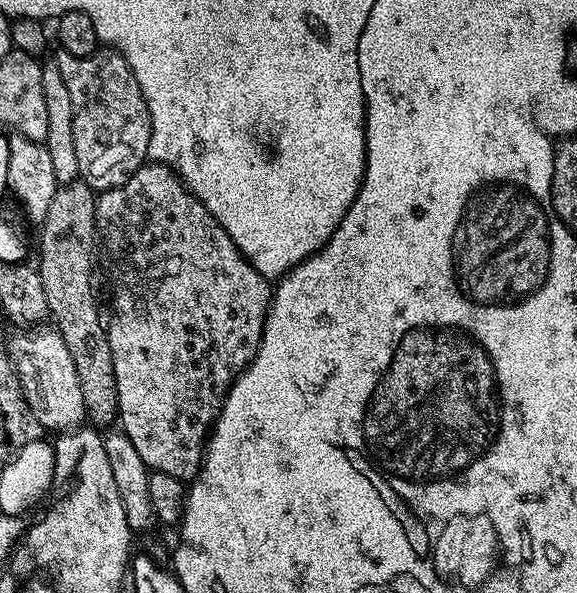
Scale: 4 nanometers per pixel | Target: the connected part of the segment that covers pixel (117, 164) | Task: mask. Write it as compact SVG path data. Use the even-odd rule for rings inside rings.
M102 49L90 56L88 59L76 59L66 57L61 60L60 66L64 73L64 81L69 83L70 87L74 87L74 95L78 95L78 99L73 99L72 103L78 103L78 127L82 127L82 135L78 135L78 139L82 139L82 143L76 146L76 161L78 162L78 175L81 182L84 182L95 193L101 193L124 185L124 181L128 181L128 177L139 167L143 166L148 159L148 145L150 144L150 114L148 113L148 105L144 101L144 93L140 93L140 85L136 85L136 77L132 73L132 69L128 69L128 61L124 61L124 57L119 51L113 49Z

